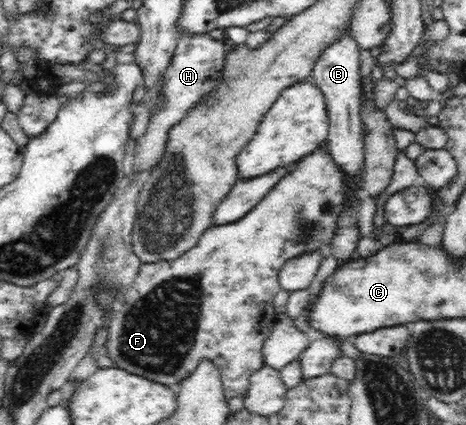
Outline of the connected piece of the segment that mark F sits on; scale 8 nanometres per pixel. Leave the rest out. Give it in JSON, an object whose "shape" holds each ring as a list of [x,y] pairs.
{"shape":[[[322,146],[295,163],[294,169],[290,169],[290,173],[282,177],[278,181],[278,185],[275,185],[274,189],[271,189],[262,198],[262,201],[259,201],[258,205],[255,205],[254,209],[251,209],[244,217],[224,225],[214,225],[207,229],[199,237],[197,244],[178,259],[160,260],[149,264],[142,263],[136,277],[134,277],[134,281],[124,291],[121,305],[109,321],[107,333],[107,339],[109,340],[105,345],[107,355],[114,361],[116,367],[118,365],[122,365],[124,369],[128,367],[126,369],[128,373],[134,373],[134,375],[140,375],[140,377],[146,377],[146,379],[152,379],[152,381],[158,381],[158,383],[164,383],[164,385],[178,385],[178,377],[186,377],[186,373],[189,376],[202,360],[214,361],[214,365],[217,365],[218,372],[220,372],[223,393],[226,394],[227,402],[230,399],[236,399],[236,397],[245,398],[248,395],[248,389],[250,389],[252,374],[265,366],[262,343],[271,332],[279,314],[279,311],[274,307],[274,296],[280,290],[278,277],[280,268],[286,264],[287,260],[302,255],[302,253],[310,252],[310,249],[327,251],[330,239],[336,233],[338,215],[346,205],[346,189],[345,173],[342,173],[341,169],[338,168],[338,164],[334,162],[334,157],[330,156],[329,151],[323,149]]]}

